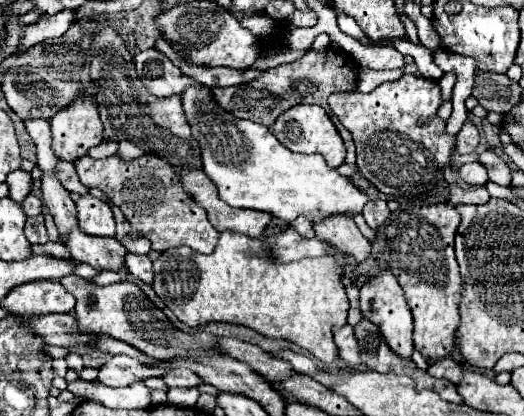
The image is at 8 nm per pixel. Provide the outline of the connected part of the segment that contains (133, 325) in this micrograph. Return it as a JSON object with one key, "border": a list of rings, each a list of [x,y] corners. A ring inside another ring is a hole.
{"border":[[[68,276],[62,278],[60,284],[76,298],[74,316],[78,322],[78,332],[94,332],[94,334],[106,334],[116,340],[122,340],[150,358],[162,358],[170,360],[184,354],[194,354],[214,348],[212,334],[206,334],[204,330],[188,334],[172,326],[172,322],[166,318],[166,314],[156,308],[146,294],[142,294],[140,286],[134,282],[116,282],[110,286],[94,286],[92,280],[84,280],[80,276]]]}

